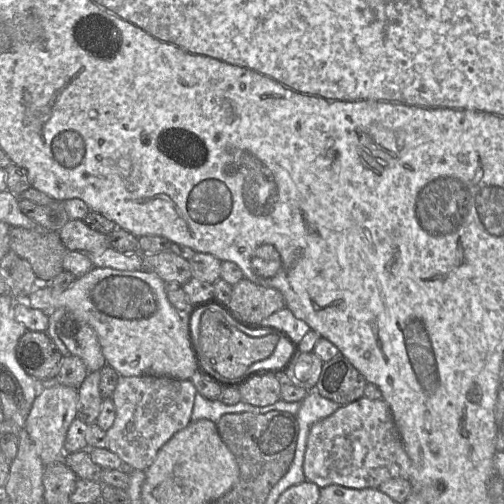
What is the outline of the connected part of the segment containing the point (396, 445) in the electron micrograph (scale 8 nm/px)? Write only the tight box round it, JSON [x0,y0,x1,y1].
[303,397,410,489]

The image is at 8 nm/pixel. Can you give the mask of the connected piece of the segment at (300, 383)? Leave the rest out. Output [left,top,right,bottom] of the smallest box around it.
[283,352,323,391]

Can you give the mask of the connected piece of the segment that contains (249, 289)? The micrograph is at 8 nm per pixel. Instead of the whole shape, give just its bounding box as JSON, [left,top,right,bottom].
[226,277,286,325]

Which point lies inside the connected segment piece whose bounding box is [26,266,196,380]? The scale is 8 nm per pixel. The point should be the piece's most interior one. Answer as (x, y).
(140, 332)

